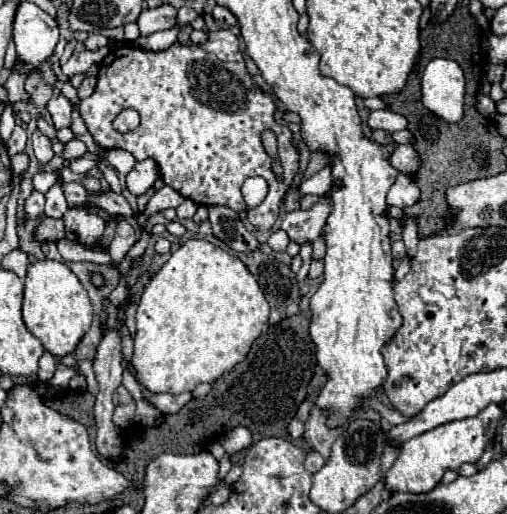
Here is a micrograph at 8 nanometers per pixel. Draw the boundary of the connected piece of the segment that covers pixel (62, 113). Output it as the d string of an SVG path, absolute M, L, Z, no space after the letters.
M62 94L54 96L50 102L48 102L48 112L52 116L52 122L54 122L54 128L60 130L60 128L68 128L70 122L72 122L72 104L68 98L64 98Z

